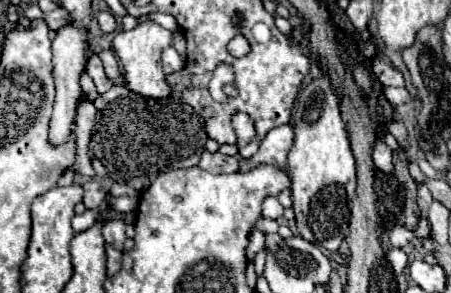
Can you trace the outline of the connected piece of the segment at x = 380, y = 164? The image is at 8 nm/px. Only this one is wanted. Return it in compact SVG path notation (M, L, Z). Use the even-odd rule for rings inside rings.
M376 142L372 158L374 158L374 166L378 170L394 170L394 166L392 166L392 150L384 142Z

